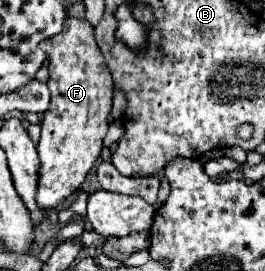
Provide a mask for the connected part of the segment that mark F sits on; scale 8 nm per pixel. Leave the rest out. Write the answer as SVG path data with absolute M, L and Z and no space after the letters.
M67 17L63 31L41 43L49 59L51 105L41 121L41 139L37 145L41 171L37 201L43 209L53 209L79 189L87 173L99 159L107 117L111 113L113 77L93 37L93 27L85 19Z

